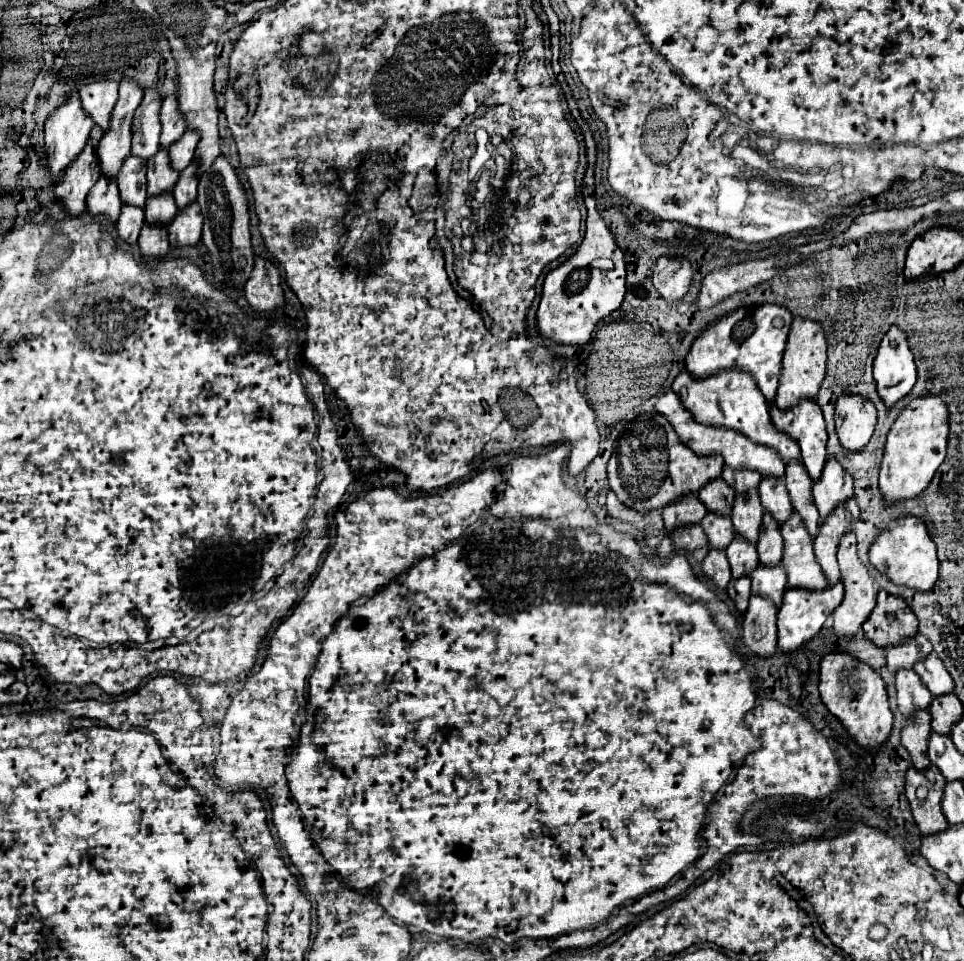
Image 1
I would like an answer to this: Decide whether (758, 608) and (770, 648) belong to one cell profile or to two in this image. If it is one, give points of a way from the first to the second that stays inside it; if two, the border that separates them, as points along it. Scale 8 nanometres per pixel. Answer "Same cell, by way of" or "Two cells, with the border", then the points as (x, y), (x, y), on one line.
Same cell, by way of (770, 632)

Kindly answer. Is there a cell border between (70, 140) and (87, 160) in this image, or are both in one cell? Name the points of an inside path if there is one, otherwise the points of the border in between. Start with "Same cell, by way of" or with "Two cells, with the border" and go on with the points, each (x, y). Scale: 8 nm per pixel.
Two cells, with the border (54, 187), (61, 180), (62, 173), (65, 173), (69, 164), (72, 164), (73, 160), (83, 152), (89, 141), (91, 130), (96, 127)

